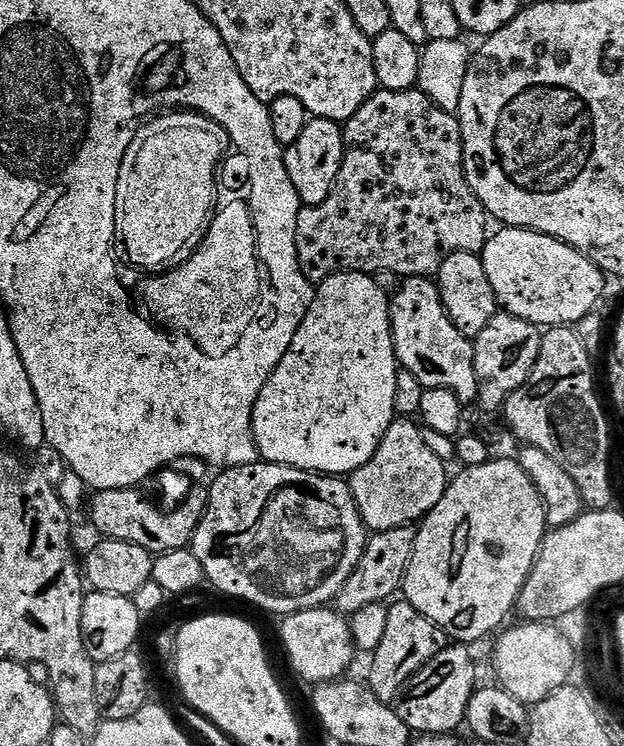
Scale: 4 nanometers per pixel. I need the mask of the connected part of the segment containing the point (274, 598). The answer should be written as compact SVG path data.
M257 462L238 466L237 468L225 468L219 473L220 476L208 488L209 502L205 508L204 517L200 525L197 526L196 533L193 534L190 549L201 563L207 583L212 583L220 592L225 592L228 596L233 596L236 600L245 600L248 604L257 604L260 608L265 608L268 612L280 612L287 614L290 612L301 612L307 608L319 608L335 601L336 595L342 590L346 578L358 566L358 562L364 553L364 547L368 545L370 535L364 527L364 520L360 516L358 506L352 497L352 489L343 479L335 476L321 476L315 472L303 472L290 466L281 464L269 464L267 462Z

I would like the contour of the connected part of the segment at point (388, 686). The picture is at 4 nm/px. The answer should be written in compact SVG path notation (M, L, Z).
M403 598L397 599L388 612L382 642L370 656L372 669L368 672L366 683L379 700L392 704L398 700L408 679L418 674L432 658L449 646L450 637L438 625L430 622L430 618L418 614L418 610L414 610L414 606L410 606Z

